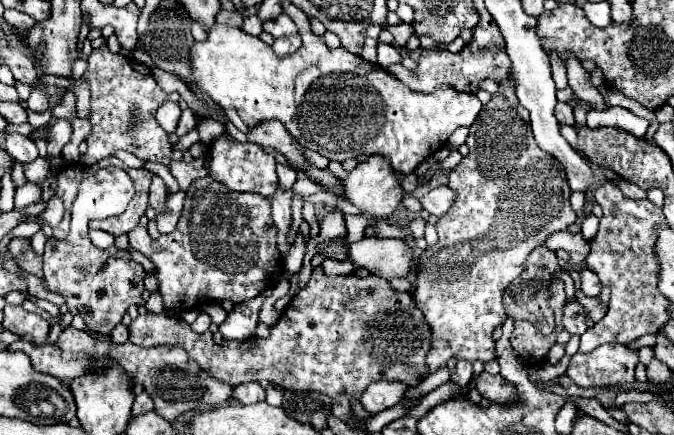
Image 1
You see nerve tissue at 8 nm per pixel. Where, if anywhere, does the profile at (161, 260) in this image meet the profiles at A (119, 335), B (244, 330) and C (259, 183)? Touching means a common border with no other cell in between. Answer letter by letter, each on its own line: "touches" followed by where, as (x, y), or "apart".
A: apart
B: touches (253, 298)
C: touches (236, 190)

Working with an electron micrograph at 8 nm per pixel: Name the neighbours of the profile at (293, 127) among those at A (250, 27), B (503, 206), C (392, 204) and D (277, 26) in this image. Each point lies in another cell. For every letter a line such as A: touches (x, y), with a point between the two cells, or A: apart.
A: touches (248, 34)
B: touches (475, 117)
C: touches (385, 158)
D: touches (292, 20)

